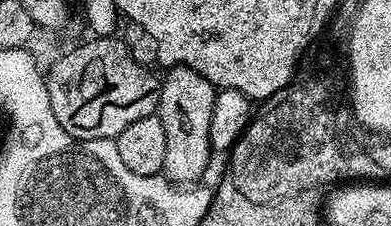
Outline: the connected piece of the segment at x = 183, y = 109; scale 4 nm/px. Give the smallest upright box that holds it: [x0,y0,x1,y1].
[157,66,217,183]

